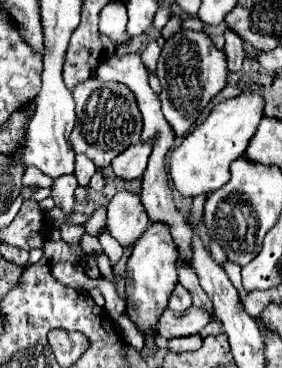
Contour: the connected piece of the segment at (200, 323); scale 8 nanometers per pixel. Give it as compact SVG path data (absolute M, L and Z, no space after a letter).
M190 307L184 313L176 313L172 309L166 309L156 325L156 333L160 337L172 339L172 337L186 337L186 335L194 335L198 333L202 327L206 327L212 321L212 315L208 309L204 307Z

